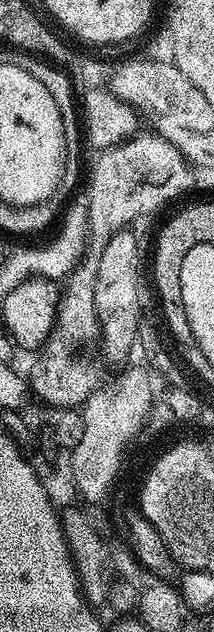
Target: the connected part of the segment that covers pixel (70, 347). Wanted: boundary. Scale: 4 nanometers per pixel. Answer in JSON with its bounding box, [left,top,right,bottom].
[30,131,193,410]

